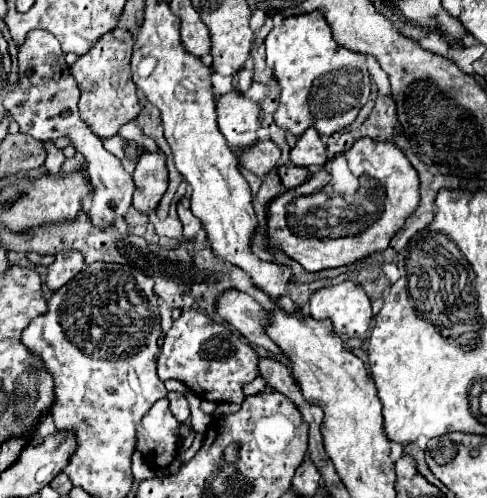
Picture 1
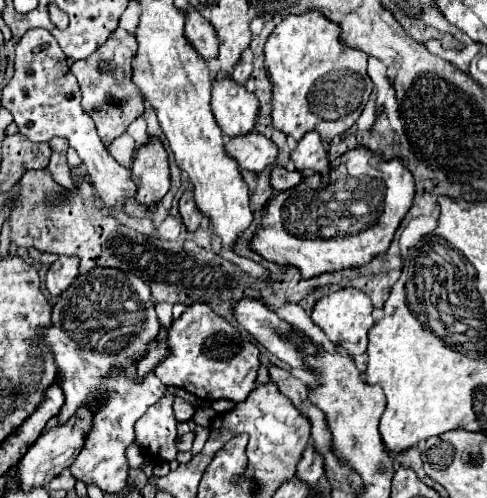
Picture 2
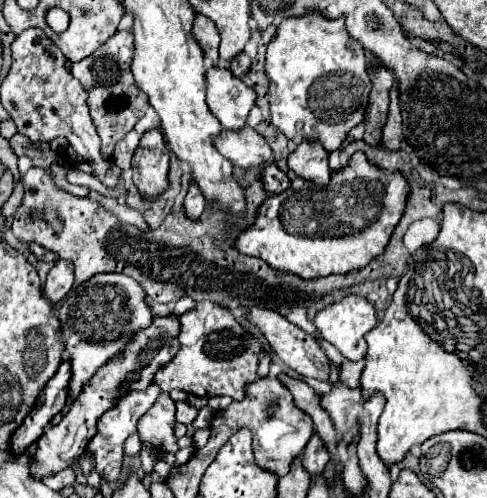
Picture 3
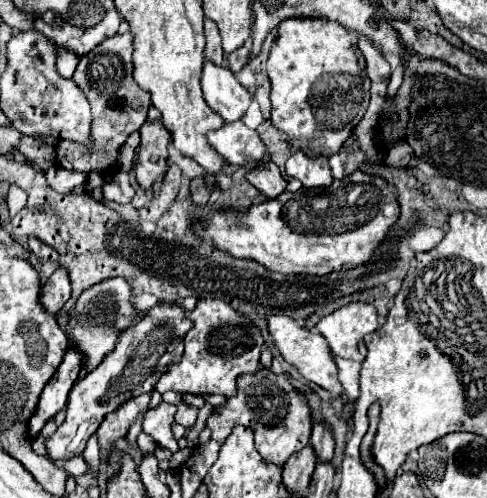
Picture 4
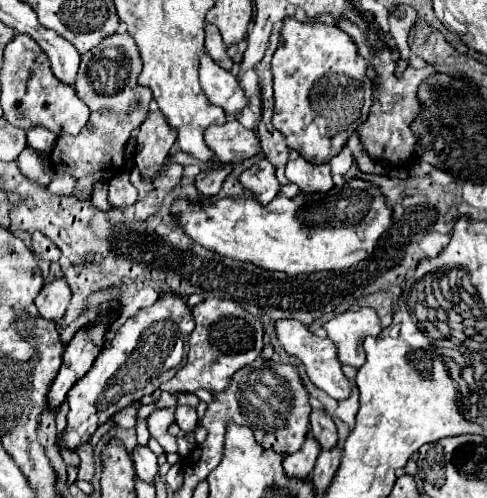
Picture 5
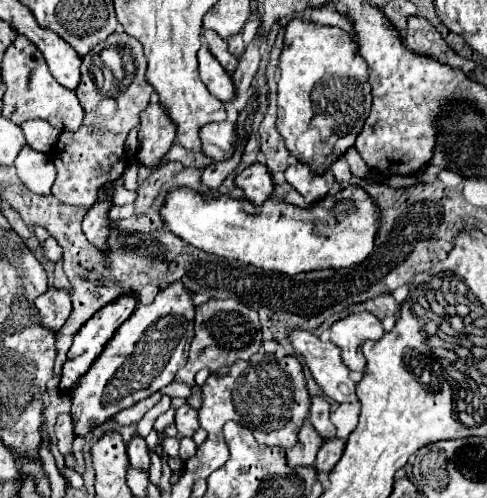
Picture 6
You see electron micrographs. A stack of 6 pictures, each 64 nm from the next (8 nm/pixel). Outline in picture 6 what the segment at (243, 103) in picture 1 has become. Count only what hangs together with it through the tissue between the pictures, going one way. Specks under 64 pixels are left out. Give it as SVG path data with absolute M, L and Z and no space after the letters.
M202 44L202 48L198 50L198 62L200 62L200 80L204 82L208 92L212 92L212 96L216 96L224 104L234 102L236 86L232 82L232 76L220 66L220 62L216 62L206 44Z

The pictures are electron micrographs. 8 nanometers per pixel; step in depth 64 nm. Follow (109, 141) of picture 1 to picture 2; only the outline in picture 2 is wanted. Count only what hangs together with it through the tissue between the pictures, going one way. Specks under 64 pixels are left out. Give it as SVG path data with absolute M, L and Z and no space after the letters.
M122 134L120 138L116 138L110 146L108 152L122 164L126 166L132 160L132 152L134 152L134 140L128 134Z

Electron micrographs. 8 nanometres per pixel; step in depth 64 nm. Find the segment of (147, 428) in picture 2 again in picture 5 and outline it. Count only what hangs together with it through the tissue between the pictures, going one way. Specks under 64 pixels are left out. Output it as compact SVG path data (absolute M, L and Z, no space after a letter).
M160 408L148 416L150 436L160 442L166 452L176 452L176 438L168 432L168 426L174 422L174 408Z

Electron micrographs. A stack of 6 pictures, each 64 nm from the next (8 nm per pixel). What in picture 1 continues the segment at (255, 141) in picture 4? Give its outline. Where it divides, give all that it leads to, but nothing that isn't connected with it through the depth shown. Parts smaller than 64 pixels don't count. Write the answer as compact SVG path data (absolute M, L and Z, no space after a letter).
M260 140L260 144L252 148L252 152L244 152L244 156L240 156L244 168L260 178L266 178L272 172L272 168L276 168L278 160L280 160L280 148L272 144L272 140Z

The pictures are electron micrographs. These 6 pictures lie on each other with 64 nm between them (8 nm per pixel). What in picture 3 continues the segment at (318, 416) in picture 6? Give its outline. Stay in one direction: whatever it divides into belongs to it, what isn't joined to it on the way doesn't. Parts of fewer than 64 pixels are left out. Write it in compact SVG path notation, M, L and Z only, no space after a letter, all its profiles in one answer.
M314 434L302 452L304 470L310 472L310 476L320 476L324 472L324 466L328 464L328 460L330 460L330 456L328 456L322 440Z

